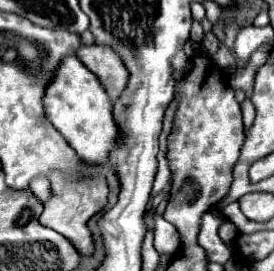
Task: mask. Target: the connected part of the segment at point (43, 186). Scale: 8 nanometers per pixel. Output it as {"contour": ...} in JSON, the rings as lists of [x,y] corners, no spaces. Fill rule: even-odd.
{"contour":[[[35,177],[33,181],[31,181],[31,185],[29,185],[29,189],[37,195],[37,199],[41,201],[41,203],[45,203],[47,201],[47,197],[49,197],[49,179],[47,177]]]}

